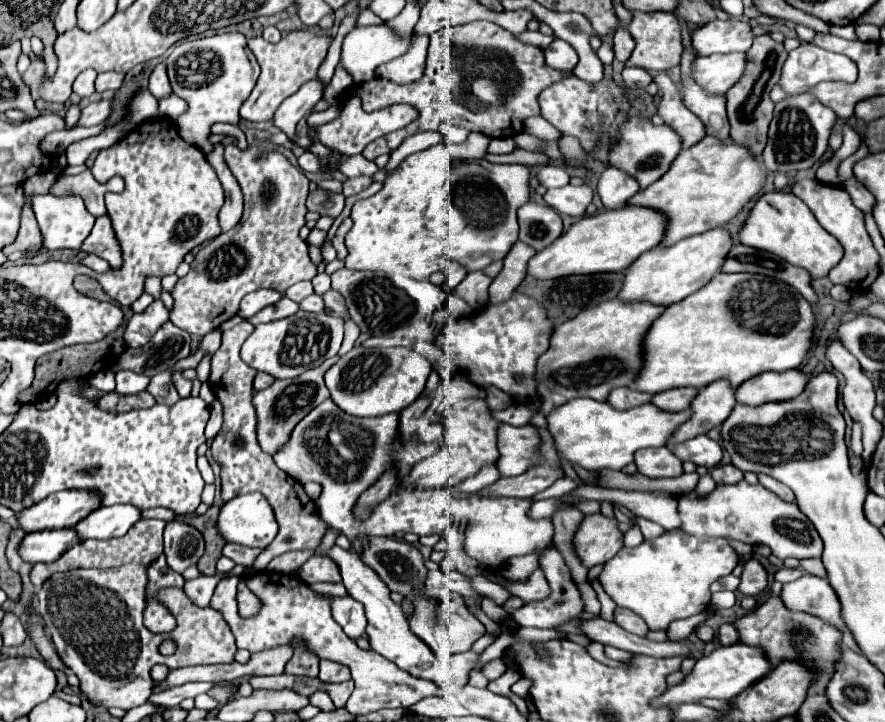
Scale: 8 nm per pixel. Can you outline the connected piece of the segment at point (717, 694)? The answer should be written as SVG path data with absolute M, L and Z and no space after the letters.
M731 644L731 646L717 646L709 656L703 656L697 660L693 672L685 676L683 684L667 688L663 696L653 700L653 706L671 706L671 704L683 704L683 702L699 702L703 698L735 698L745 688L767 676L775 666L765 656L763 648L747 646L747 644Z

